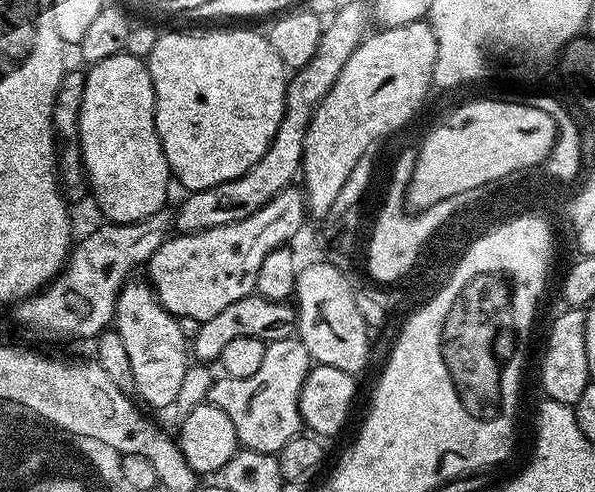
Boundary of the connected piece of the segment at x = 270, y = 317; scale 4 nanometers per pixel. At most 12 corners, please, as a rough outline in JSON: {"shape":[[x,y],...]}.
{"shape":[[247,294],[200,323],[190,350],[215,363],[230,340],[293,337],[291,301]]}

